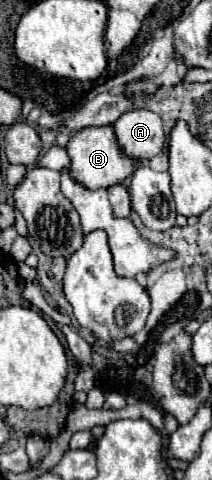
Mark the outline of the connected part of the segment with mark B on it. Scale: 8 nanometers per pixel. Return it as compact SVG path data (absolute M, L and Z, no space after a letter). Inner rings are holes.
M112 126L78 130L74 136L70 136L70 142L66 144L66 152L70 156L68 172L70 172L72 180L76 180L78 184L82 184L88 190L110 188L114 184L120 184L128 174L132 174L138 168L138 164L134 164L134 160L130 160L128 156L122 156L118 142L114 140Z

